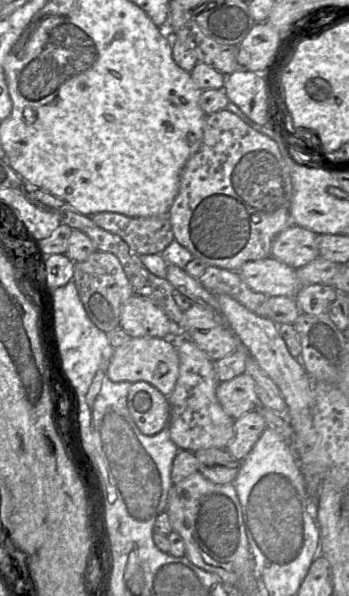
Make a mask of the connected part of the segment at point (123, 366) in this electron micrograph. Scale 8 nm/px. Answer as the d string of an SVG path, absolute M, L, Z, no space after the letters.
M140 337L129 339L123 345L114 348L107 369L107 377L112 382L144 381L168 397L179 377L179 357L175 342L171 338Z

